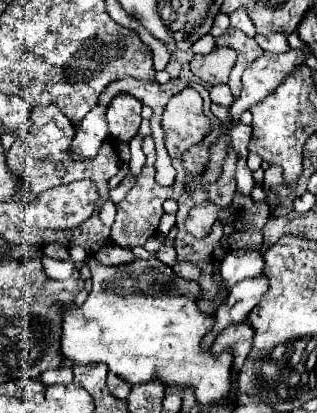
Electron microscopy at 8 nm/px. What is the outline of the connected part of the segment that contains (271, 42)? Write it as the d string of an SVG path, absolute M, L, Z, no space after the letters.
M281 32L279 34L257 34L255 40L263 50L271 50L271 52L285 52L289 48L287 36Z

